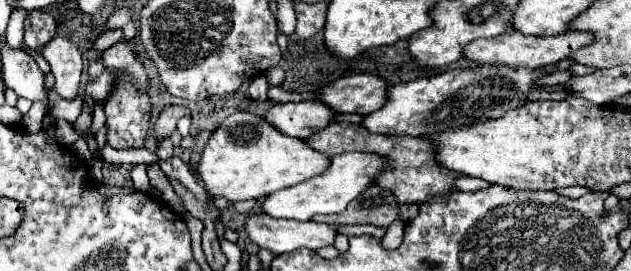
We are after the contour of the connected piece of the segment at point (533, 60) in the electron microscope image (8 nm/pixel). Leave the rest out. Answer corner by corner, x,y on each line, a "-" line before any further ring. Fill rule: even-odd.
506,32
500,36
492,36
492,38
480,38
476,42
470,42
464,48
464,58
484,66
484,64
498,64
498,66
512,66
512,68
544,68
544,66
554,66
556,62
564,60
570,56
570,52
576,52
580,46
590,44
592,34
584,34
584,32
564,32
560,36
544,36
544,40
536,38
536,36
516,36
516,32

